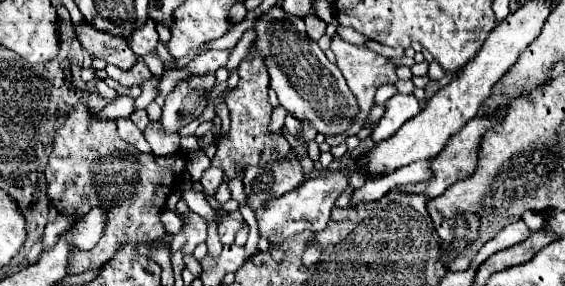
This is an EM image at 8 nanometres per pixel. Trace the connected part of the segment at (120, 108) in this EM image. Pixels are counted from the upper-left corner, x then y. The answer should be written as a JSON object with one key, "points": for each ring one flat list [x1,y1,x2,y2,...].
{"points":[[116,97,114,101,110,101,104,109,100,109,96,113,98,121,108,121,108,119,118,119,118,117,130,117,134,111,134,99,130,97]]}

